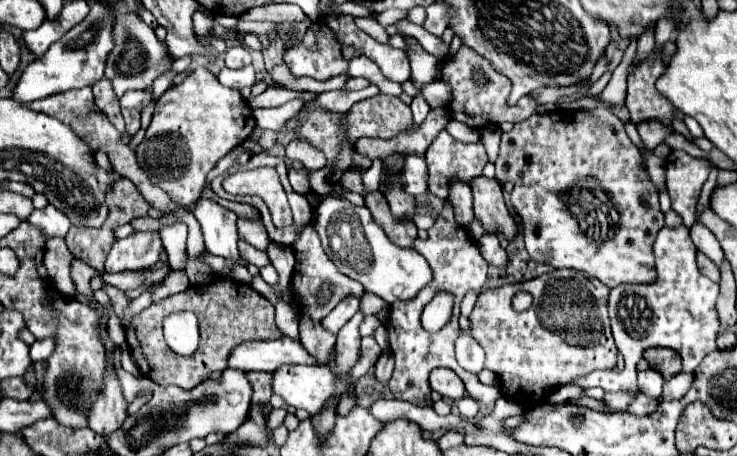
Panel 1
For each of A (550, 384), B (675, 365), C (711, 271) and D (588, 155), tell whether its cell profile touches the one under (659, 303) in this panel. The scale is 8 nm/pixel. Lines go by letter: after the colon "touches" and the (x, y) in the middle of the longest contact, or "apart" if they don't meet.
A: touches (610, 323)
B: touches (666, 347)
C: touches (702, 273)
D: touches (654, 266)

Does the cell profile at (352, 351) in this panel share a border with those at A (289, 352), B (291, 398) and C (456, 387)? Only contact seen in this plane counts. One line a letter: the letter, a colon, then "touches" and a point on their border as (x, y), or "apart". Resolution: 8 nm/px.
A: apart
B: touches (334, 372)
C: apart

